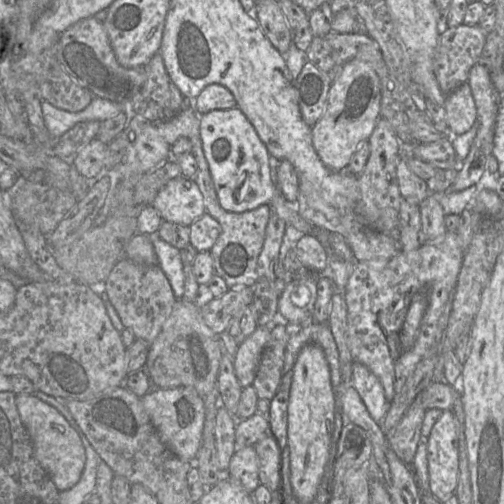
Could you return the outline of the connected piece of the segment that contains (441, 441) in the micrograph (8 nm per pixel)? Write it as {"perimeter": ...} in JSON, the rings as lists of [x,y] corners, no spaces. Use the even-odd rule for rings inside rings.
{"perimeter":[[[444,410],[427,438],[427,463],[431,494],[443,502],[455,495],[458,472],[459,421],[452,410]]]}

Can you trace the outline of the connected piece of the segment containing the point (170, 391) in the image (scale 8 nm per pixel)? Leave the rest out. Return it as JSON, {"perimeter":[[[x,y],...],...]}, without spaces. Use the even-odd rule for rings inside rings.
{"perimeter":[[[152,387],[141,400],[162,443],[178,458],[194,462],[202,444],[204,425],[204,401],[195,389]]]}

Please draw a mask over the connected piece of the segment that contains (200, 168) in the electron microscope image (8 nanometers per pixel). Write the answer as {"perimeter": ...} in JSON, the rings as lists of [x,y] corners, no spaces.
{"perimeter":[[[197,139],[197,145],[193,146],[192,144],[191,153],[197,162],[197,172],[193,179],[197,182],[203,195],[206,213],[221,226],[220,234],[209,251],[213,259],[214,273],[225,281],[229,289],[253,287],[257,280],[257,260],[263,248],[271,208],[269,205],[263,204],[256,209],[242,213],[229,212],[223,209],[217,197],[203,147],[199,144],[202,144],[201,139]]]}

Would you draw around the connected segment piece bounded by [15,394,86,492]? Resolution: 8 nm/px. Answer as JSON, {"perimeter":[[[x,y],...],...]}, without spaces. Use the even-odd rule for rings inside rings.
{"perimeter":[[[15,394],[16,407],[34,448],[39,464],[47,471],[59,492],[72,488],[83,472],[86,455],[78,433],[53,406],[35,394]]]}

